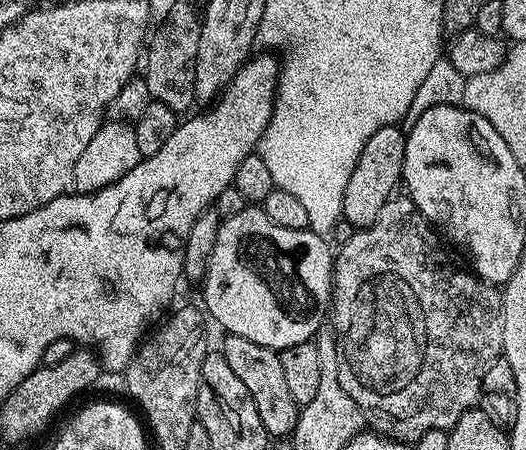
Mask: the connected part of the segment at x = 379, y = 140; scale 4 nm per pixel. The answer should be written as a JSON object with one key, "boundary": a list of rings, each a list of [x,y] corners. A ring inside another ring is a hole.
{"boundary":[[[399,125],[378,128],[366,140],[362,152],[358,156],[358,164],[354,164],[354,172],[350,172],[350,180],[346,183],[346,196],[342,196],[342,218],[352,228],[369,226],[378,220],[378,212],[382,212],[382,204],[397,193],[404,173],[404,139],[405,131]]]}

